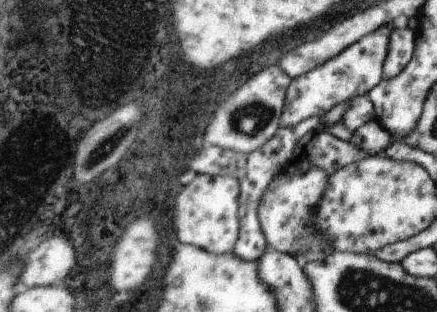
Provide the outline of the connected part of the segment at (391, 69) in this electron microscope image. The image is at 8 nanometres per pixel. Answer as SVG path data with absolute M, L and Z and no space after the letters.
M407 27L407 29L391 29L391 39L389 39L389 53L385 57L383 63L383 79L393 79L397 77L407 63L413 57L415 51L415 33Z

